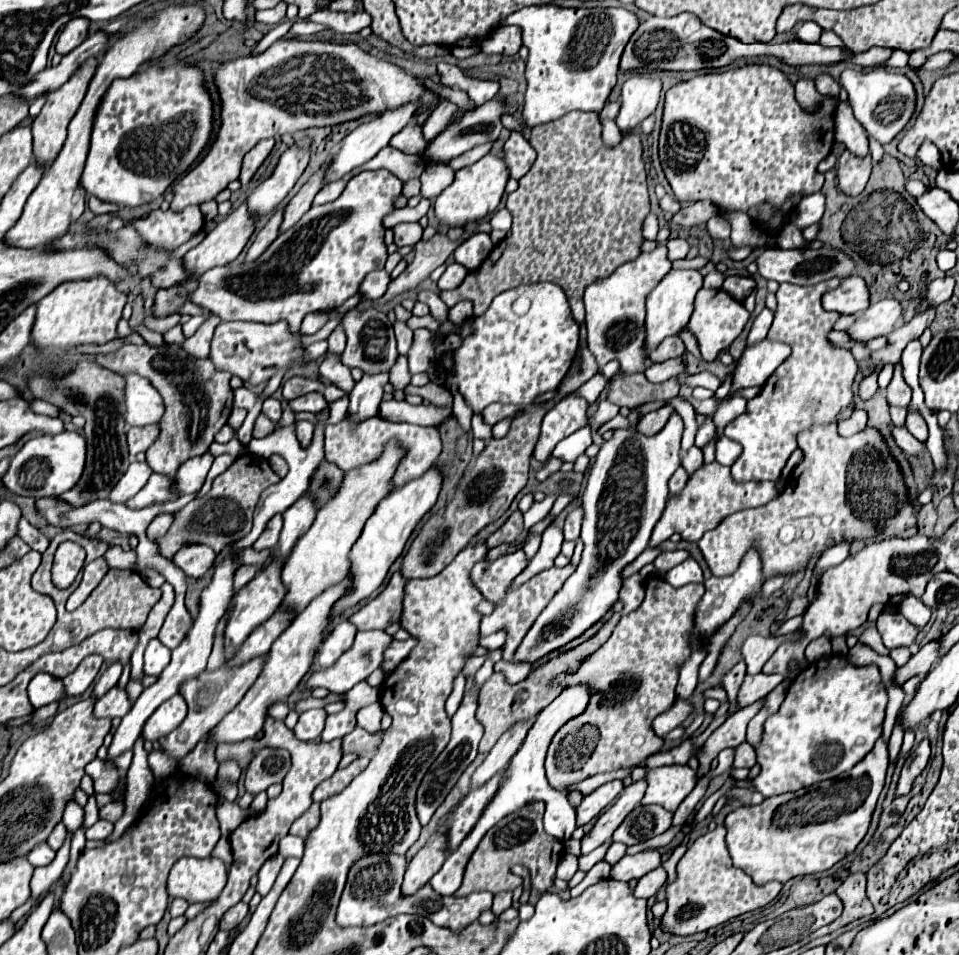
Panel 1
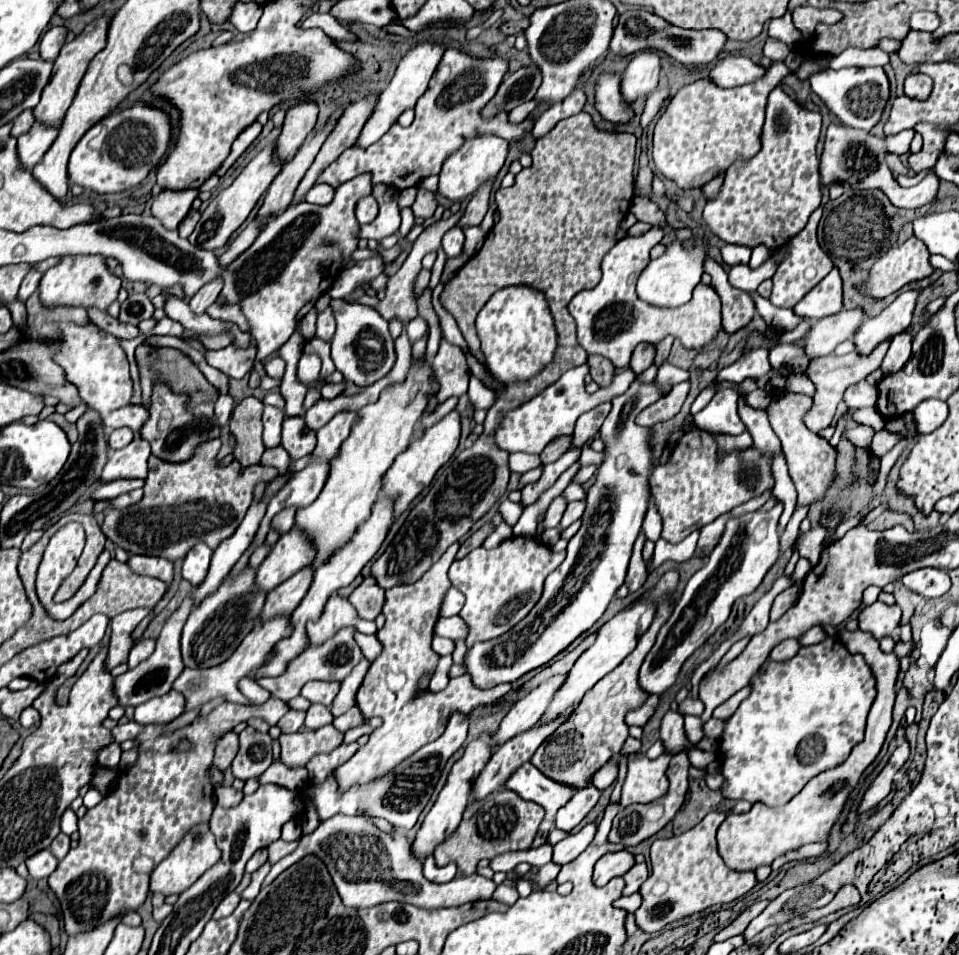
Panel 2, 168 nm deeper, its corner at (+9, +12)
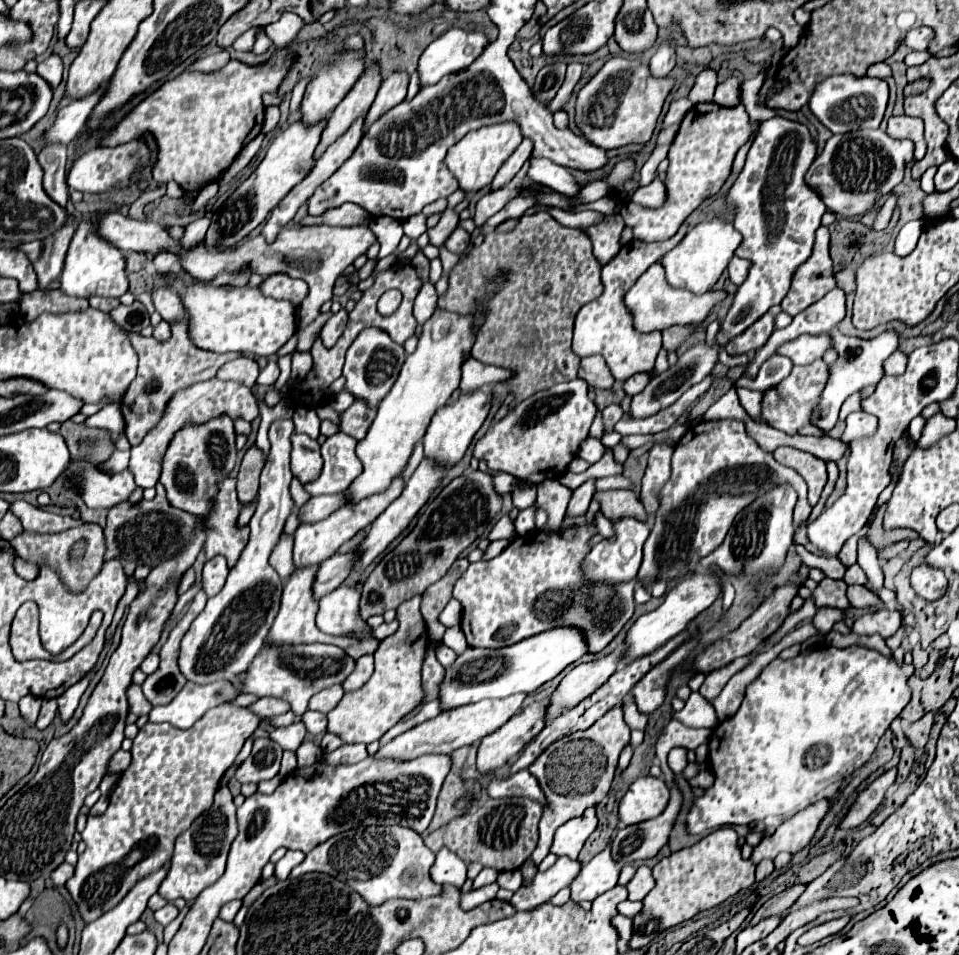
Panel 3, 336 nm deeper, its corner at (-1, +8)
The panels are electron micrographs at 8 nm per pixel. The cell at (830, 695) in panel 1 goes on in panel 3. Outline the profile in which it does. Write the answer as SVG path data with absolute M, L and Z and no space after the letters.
M859 644L851 645L849 648L835 648L835 646L817 646L813 648L809 654L797 654L791 660L781 660L775 658L773 662L769 662L761 674L757 676L757 680L753 680L747 690L745 690L745 698L741 708L727 720L719 722L717 728L711 732L709 738L709 764L711 764L711 772L715 776L715 782L711 788L705 790L703 796L693 800L693 806L687 814L687 832L689 834L701 834L705 830L717 830L721 826L735 826L735 824L751 824L757 820L763 820L767 816L791 816L799 810L803 810L805 806L813 804L831 784L841 782L843 778L851 776L853 770L861 768L875 752L879 738L885 734L885 730L889 728L889 724L903 712L903 708L909 704L911 698L911 690L907 686L909 676L915 671L912 664L897 664L893 658L883 656L881 652Z

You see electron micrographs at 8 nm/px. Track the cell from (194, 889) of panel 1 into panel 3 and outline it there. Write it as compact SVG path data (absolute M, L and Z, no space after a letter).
M227 786L219 788L213 800L215 800L213 806L205 810L199 818L195 818L189 830L185 830L175 842L175 852L171 858L169 874L157 890L167 902L173 902L177 898L195 900L201 890L211 886L225 872L229 846L233 838L237 836L237 816L235 816L237 806L233 804L233 796Z

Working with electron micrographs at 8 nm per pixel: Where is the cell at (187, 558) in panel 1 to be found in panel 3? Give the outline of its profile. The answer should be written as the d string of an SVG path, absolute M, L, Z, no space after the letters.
M215 556L213 560L209 560L203 568L203 590L207 596L219 594L221 588L225 586L225 578L229 574L227 562L223 556Z

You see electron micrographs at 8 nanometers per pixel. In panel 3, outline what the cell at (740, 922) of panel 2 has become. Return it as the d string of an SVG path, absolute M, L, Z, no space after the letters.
M795 884L795 886L787 888L787 890L783 890L781 894L769 898L769 900L755 912L751 924L757 924L759 920L769 918L769 916L779 916L779 914L783 914L785 910L789 910L789 908L797 902L797 898L803 894L803 890L805 890L805 884Z

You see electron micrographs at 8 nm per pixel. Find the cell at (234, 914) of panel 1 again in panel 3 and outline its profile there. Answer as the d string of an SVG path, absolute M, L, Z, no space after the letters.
M233 900L233 902L227 902L221 910L219 910L219 918L225 920L225 922L231 922L235 918L235 914L239 912L241 908L241 900Z

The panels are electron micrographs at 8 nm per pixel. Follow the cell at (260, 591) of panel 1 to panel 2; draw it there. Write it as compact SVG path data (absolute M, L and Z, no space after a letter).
M291 528L271 546L269 556L257 568L255 586L259 586L263 592L273 590L295 572L305 568L313 556L315 552L309 538L303 532Z

